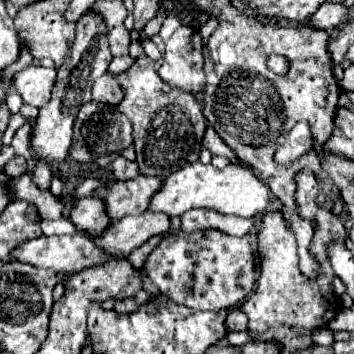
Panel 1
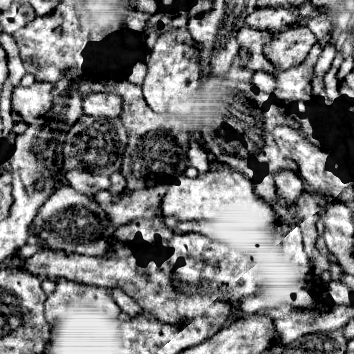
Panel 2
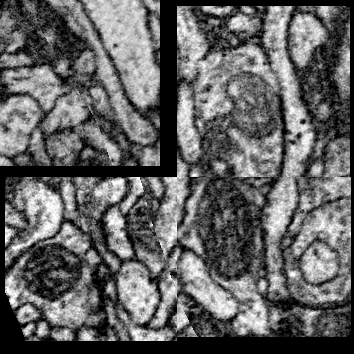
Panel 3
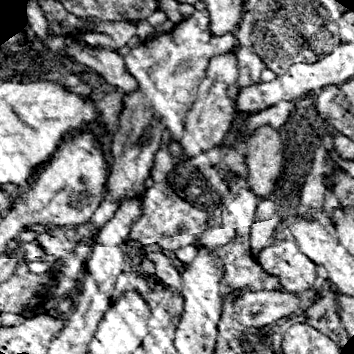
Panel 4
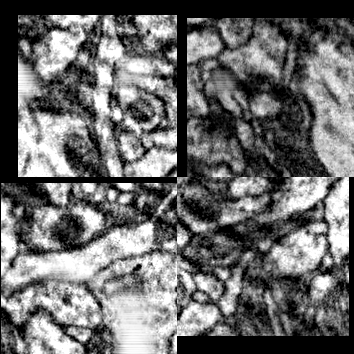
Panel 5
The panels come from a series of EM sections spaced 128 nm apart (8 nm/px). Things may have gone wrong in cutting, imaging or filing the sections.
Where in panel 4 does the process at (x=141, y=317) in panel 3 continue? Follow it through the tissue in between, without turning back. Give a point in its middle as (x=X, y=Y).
(x=262, y=151)

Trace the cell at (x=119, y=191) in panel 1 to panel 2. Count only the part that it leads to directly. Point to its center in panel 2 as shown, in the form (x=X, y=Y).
(x=147, y=203)

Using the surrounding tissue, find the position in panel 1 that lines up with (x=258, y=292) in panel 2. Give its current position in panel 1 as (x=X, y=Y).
(x=246, y=306)

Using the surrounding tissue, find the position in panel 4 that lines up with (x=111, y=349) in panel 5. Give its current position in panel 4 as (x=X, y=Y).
(x=149, y=276)

